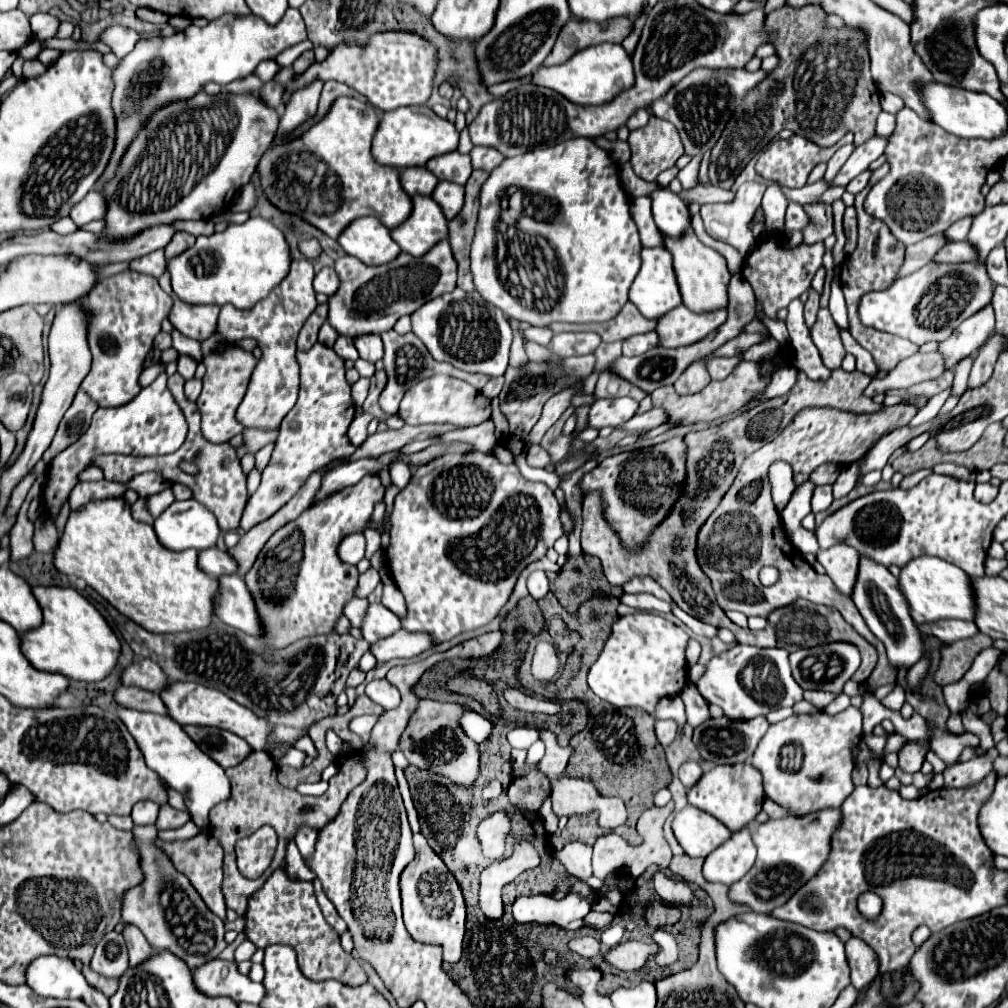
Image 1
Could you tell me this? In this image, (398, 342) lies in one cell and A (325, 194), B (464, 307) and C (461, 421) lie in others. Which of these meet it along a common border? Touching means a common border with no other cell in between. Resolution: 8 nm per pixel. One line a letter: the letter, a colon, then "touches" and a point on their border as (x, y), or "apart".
A: apart
B: touches (446, 361)
C: touches (434, 375)

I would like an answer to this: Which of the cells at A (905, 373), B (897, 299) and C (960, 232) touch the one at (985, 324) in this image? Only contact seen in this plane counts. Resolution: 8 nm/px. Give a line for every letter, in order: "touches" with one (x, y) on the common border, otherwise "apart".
A: touches (942, 359)
B: touches (964, 319)
C: apart

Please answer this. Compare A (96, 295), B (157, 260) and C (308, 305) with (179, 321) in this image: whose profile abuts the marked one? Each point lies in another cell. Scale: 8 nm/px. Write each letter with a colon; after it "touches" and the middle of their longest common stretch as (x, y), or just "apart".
A: touches (171, 306)
B: apart
C: touches (217, 319)

